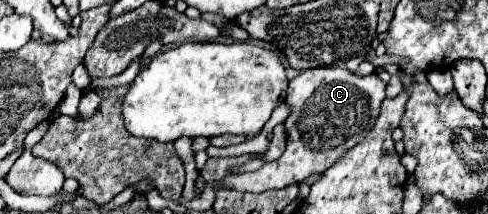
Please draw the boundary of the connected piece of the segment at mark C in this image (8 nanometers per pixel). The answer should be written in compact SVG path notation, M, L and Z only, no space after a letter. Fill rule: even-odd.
M308 68L300 72L290 80L284 102L290 108L286 118L288 144L284 154L256 172L232 174L224 182L242 192L264 192L268 188L284 188L296 180L304 182L322 176L336 160L340 160L340 156L344 156L344 152L364 140L366 130L372 128L376 116L380 116L380 104L386 98L384 90L386 84L378 74L358 76L346 68Z

